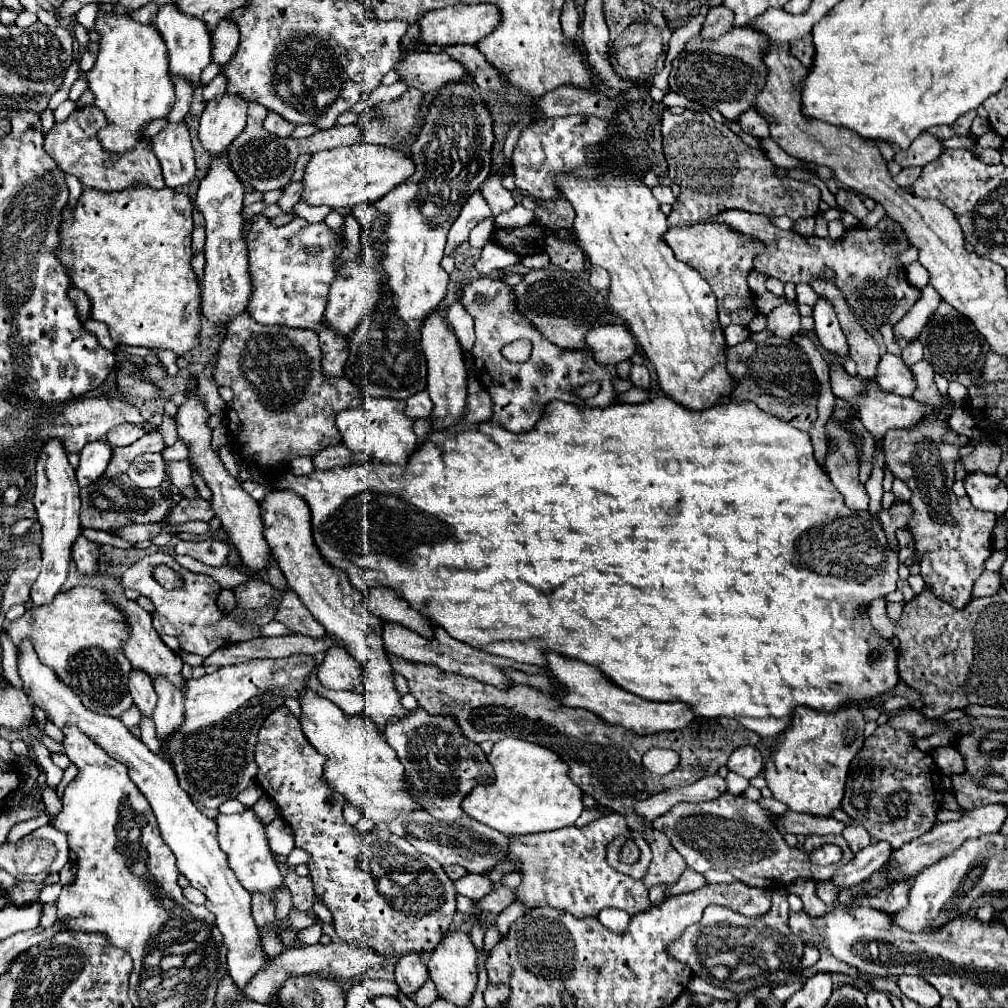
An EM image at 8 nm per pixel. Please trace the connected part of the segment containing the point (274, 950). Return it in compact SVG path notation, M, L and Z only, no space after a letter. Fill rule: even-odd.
M263 931L261 943L263 943L263 949L267 951L269 957L275 957L275 955L279 955L279 953L283 951L281 939L279 939L279 935L275 935L275 933L265 933L265 931Z

